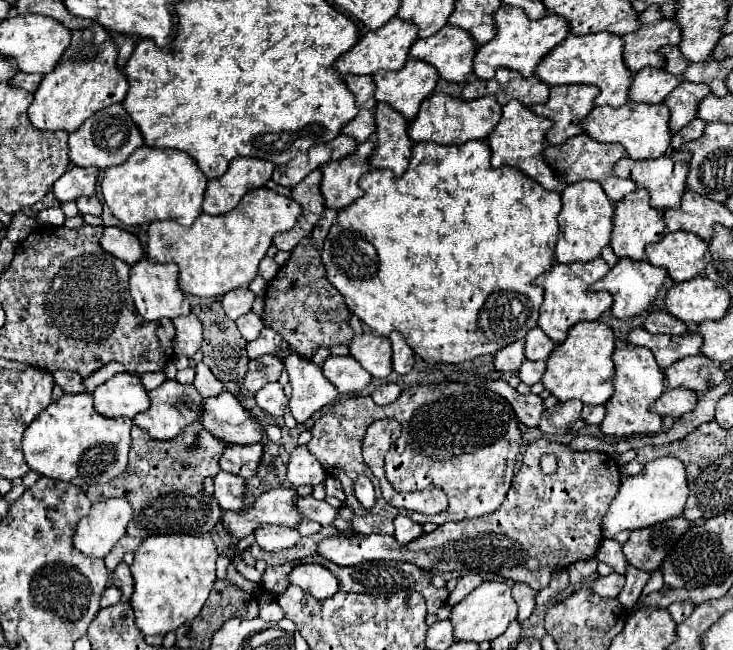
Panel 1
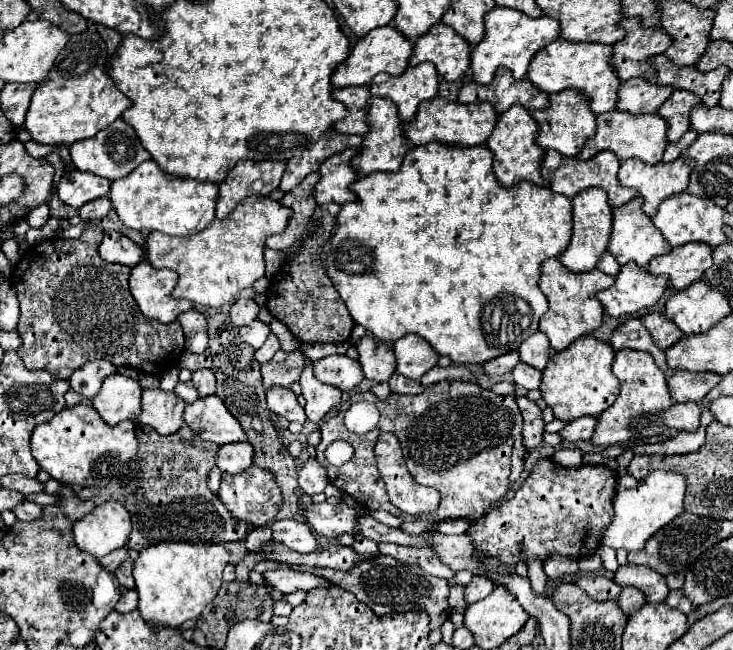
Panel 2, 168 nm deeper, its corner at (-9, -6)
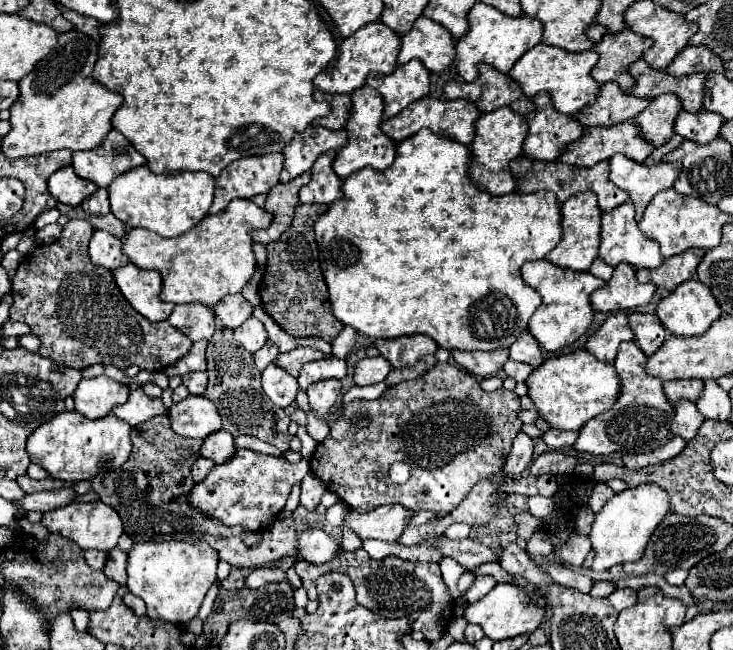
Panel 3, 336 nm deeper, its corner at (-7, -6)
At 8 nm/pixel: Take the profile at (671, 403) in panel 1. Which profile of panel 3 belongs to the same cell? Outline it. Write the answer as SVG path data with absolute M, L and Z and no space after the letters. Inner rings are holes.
M679 400L675 406L675 418L673 418L671 430L673 430L673 434L677 434L689 442L697 434L703 420L705 418L701 416L701 412L697 410L697 406L693 402Z

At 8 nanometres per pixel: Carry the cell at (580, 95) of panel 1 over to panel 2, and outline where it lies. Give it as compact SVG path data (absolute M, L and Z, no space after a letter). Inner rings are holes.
M561 90L555 94L549 94L549 108L547 110L535 110L531 112L535 122L539 124L539 134L535 142L547 150L553 148L561 156L577 156L587 142L587 138L595 136L595 114L589 110L589 104L585 98L579 96L575 90Z

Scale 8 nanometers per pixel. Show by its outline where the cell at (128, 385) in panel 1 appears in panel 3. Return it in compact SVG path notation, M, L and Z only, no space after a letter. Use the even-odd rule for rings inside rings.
M107 376L97 378L83 378L73 392L75 398L75 410L81 412L85 418L97 420L111 414L115 406L121 406L127 402L131 394L131 388L127 384L115 382Z

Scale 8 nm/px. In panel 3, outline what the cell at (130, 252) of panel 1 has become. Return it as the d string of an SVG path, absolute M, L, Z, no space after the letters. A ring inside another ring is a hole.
M95 230L91 242L89 242L89 256L91 262L97 266L105 266L107 270L115 270L119 266L129 264L129 258L123 254L123 242L121 238L105 232Z

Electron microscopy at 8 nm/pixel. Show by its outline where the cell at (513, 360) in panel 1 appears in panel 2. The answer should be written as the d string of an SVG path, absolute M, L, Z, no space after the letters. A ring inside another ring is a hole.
M511 350L511 352L483 364L483 370L485 370L485 374L491 374L491 376L505 376L513 370L513 366L517 362L519 362L519 354L517 354L517 350Z

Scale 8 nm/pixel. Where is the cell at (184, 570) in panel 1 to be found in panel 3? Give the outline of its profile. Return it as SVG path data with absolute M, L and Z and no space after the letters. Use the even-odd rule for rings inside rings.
M201 540L197 544L189 544L189 542L137 542L137 544L133 544L133 548L129 552L129 560L127 560L127 574L129 574L127 588L131 594L143 598L143 602L147 604L149 618L167 620L173 624L185 624L187 620L197 616L197 610L199 610L205 594L209 592L209 588L217 580L217 576L215 576L217 562L219 562L217 550L211 548L205 540Z

